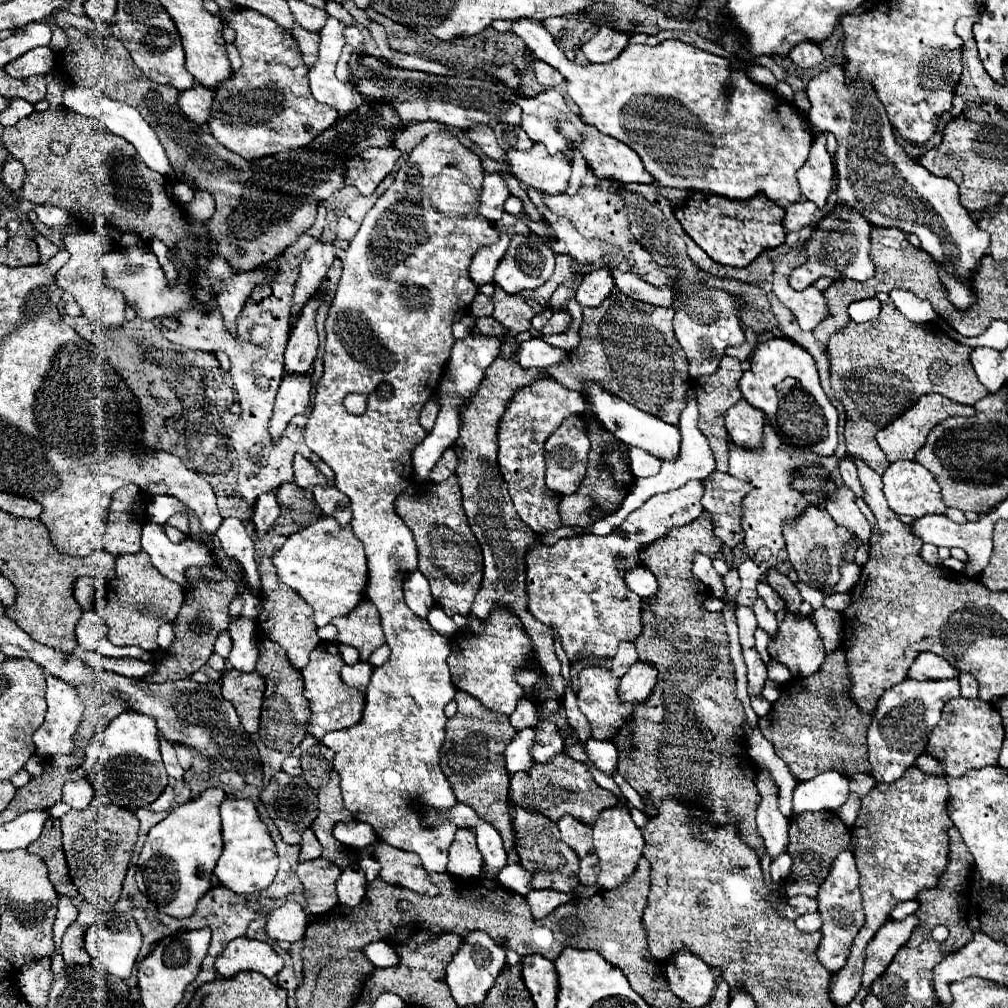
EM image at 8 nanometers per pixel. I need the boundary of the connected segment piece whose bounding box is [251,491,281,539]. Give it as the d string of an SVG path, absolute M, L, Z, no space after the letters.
M263 493L257 503L255 503L255 513L253 513L253 525L255 525L255 535L261 539L265 533L273 527L275 519L279 517L279 505L275 499L275 493Z

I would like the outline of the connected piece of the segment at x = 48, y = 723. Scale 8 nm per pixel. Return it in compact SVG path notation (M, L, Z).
M43 671L45 673L45 681L47 681L47 713L45 713L45 721L43 725L33 733L33 743L37 747L37 755L39 757L55 757L55 755L65 755L71 753L73 749L73 735L77 725L83 719L83 701L77 695L77 687Z

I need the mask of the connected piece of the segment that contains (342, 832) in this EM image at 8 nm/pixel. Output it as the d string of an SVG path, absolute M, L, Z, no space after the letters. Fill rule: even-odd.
M345 821L345 823L337 823L333 827L333 837L347 845L347 847L353 847L353 849L363 849L371 843L377 841L377 835L373 831L371 825L367 823L361 823L361 821Z

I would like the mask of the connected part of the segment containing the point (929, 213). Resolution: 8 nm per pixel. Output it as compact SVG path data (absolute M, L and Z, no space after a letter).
M833 65L809 79L807 97L811 101L809 117L813 123L819 131L833 133L839 143L835 153L839 201L867 215L875 227L895 227L905 233L915 233L921 241L921 249L927 251L939 267L939 281L943 283L949 303L957 311L969 311L977 303L971 279L979 271L979 261L989 247L989 235L977 227L969 211L961 205L955 183L931 175L923 165L911 161L895 143L885 107L871 91L871 83L859 81L847 87L843 67Z

